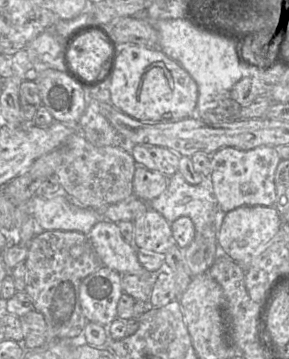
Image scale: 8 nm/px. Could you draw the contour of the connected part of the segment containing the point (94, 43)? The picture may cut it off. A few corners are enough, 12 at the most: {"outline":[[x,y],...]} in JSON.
{"outline":[[98,31],[79,36],[67,53],[72,70],[98,79],[113,47]]}

